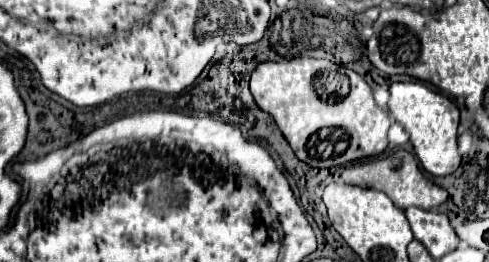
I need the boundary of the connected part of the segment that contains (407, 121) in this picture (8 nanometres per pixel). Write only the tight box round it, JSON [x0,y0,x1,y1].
[389,82,461,175]

